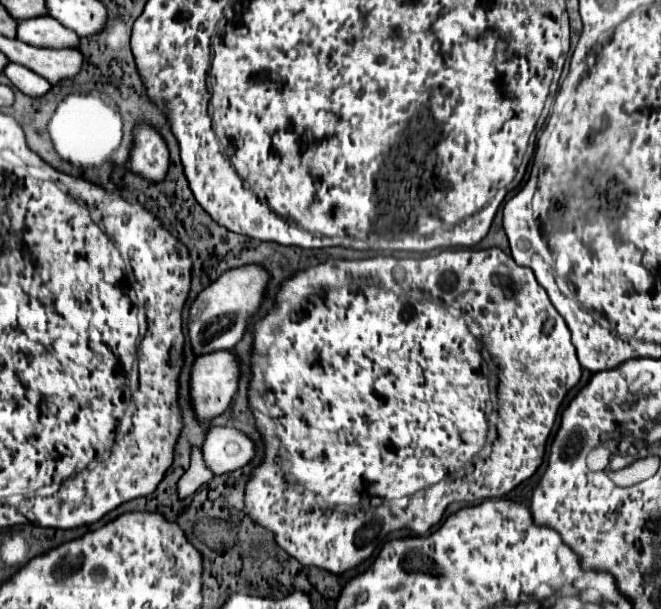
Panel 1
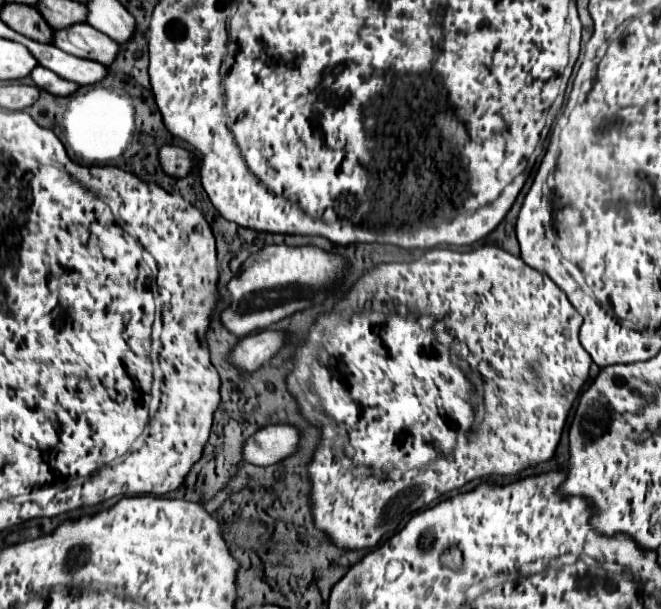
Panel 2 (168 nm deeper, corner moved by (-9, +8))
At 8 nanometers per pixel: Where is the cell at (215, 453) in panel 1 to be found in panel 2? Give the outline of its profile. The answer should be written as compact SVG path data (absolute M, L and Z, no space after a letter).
M268 425L256 431L244 445L244 459L254 465L274 465L300 447L300 431L294 425Z

